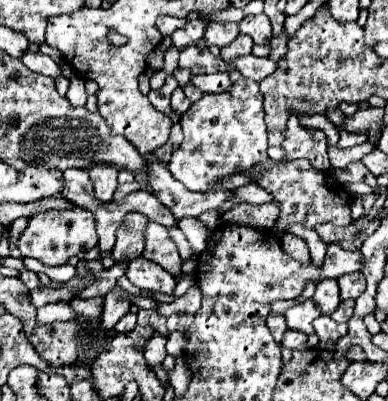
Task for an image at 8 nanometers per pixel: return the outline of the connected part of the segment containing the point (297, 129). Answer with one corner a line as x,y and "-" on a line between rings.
291,114
286,126
286,140
282,144
288,160
294,158
308,158
310,164
322,172
330,170
330,160
326,152
328,140
326,134
318,128
308,128
300,124
300,120

